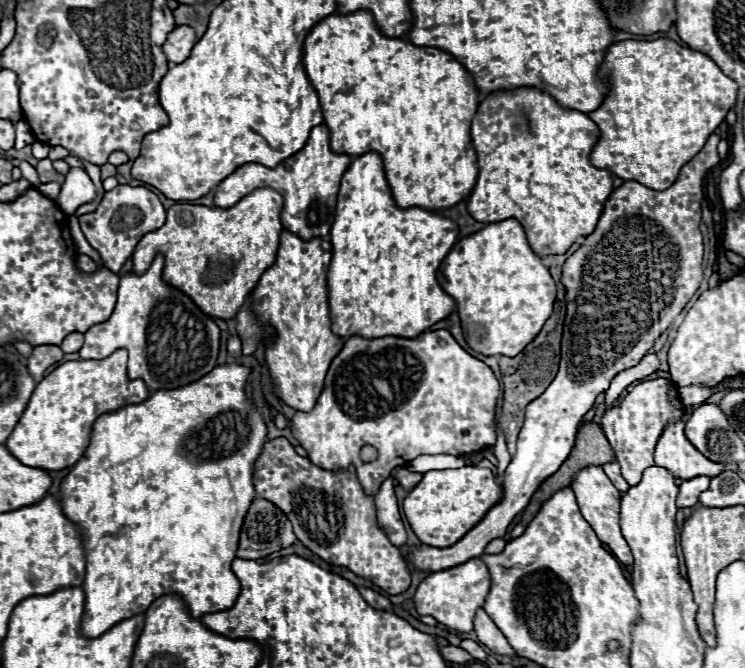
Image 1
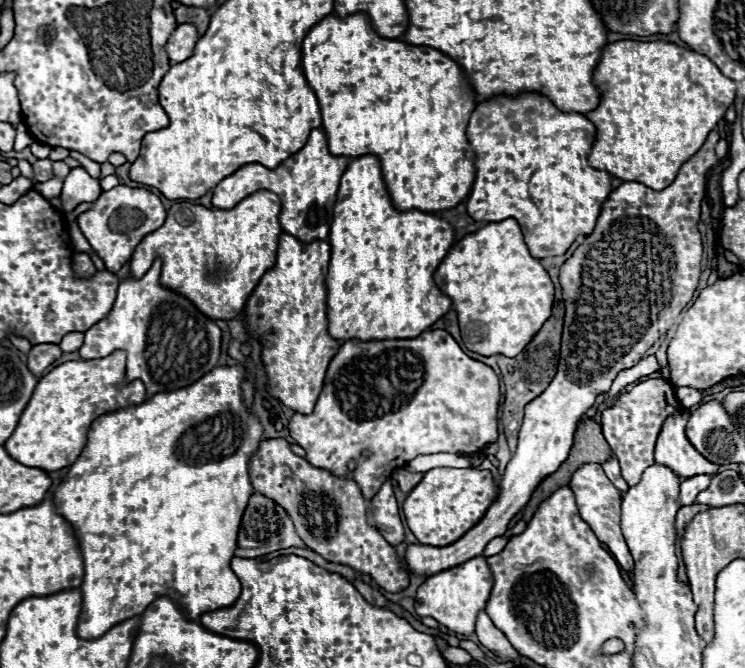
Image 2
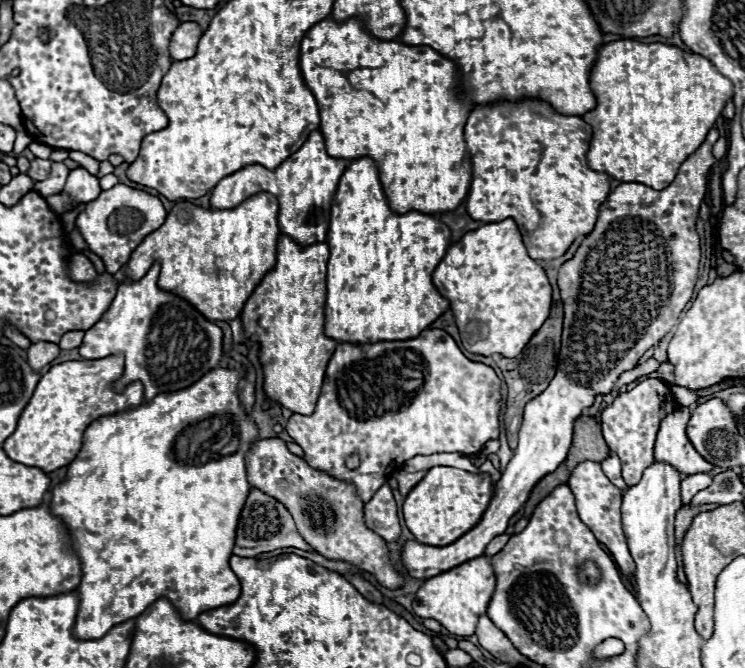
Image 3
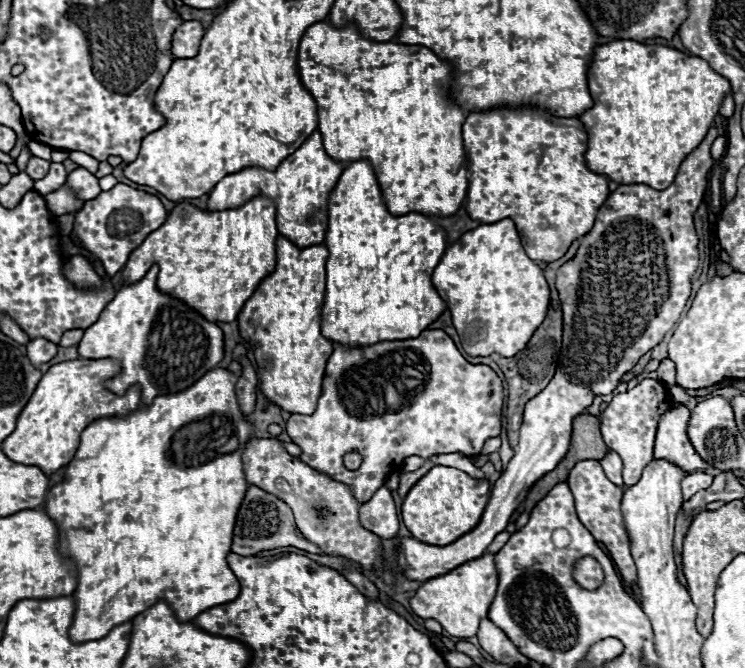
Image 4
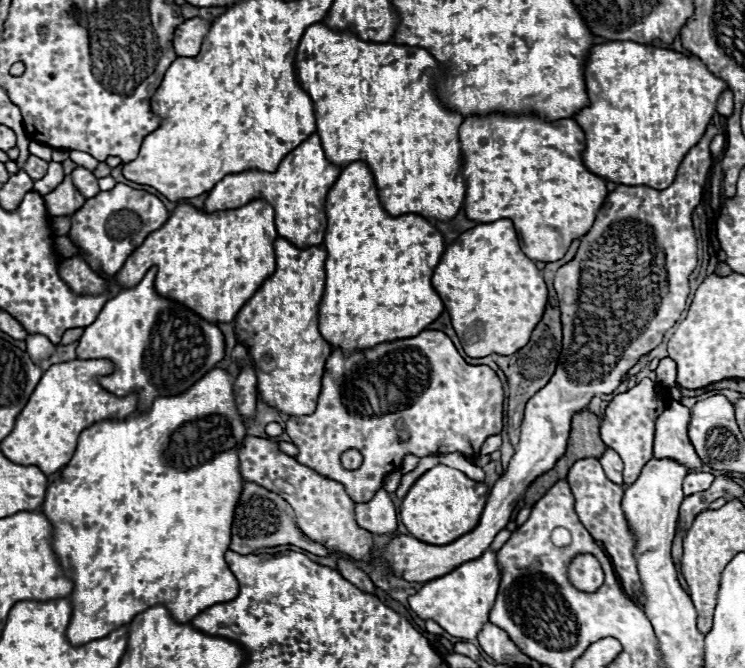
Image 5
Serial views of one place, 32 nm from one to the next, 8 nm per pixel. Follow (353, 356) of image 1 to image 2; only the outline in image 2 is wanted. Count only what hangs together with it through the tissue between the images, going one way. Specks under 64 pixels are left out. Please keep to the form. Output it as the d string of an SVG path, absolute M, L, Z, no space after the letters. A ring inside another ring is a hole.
M428 330L428 332L422 332L418 338L408 338L408 340L374 340L374 342L360 342L360 340L348 340L344 342L338 352L334 354L330 366L328 366L328 372L326 372L326 380L324 380L324 388L322 388L322 394L316 402L316 408L312 414L294 414L288 422L288 432L290 436L296 440L296 444L300 444L304 450L306 450L306 460L316 466L316 468L322 468L322 470L328 470L330 474L334 476L340 476L340 478L352 478L358 486L360 486L360 492L366 500L370 500L378 488L392 476L392 472L396 468L402 468L408 460L420 456L420 454L438 454L438 452L450 452L450 454L474 454L478 450L482 450L486 444L490 442L496 442L498 438L498 402L500 402L500 380L498 376L494 374L494 370L478 360L472 360L468 358L462 348L458 346L458 342L446 332L446 330ZM364 368L364 370L362 370ZM364 452L370 452L370 456L364 456ZM356 458L358 466L356 470L348 470L346 464L348 460Z

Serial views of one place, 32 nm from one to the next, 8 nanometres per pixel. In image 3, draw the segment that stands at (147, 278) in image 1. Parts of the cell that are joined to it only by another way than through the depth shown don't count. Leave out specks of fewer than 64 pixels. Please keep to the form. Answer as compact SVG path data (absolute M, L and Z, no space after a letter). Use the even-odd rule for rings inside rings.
M154 262L144 278L120 284L116 298L102 318L86 330L78 348L80 356L86 360L122 354L124 374L112 384L112 388L122 392L128 384L140 380L144 386L144 402L150 402L158 394L172 394L188 388L216 368L222 358L222 330L186 300L160 290L158 274L160 264Z

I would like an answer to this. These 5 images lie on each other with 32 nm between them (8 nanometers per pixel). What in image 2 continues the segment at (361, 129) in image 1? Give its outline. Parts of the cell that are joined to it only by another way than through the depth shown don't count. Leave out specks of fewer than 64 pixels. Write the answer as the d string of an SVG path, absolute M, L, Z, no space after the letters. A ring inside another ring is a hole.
M352 14L348 18L326 16L310 28L302 42L302 68L320 104L330 154L376 156L396 210L450 210L468 196L474 184L474 156L466 140L466 126L476 100L466 74L450 56L430 46L410 46L402 40L380 38L366 14Z

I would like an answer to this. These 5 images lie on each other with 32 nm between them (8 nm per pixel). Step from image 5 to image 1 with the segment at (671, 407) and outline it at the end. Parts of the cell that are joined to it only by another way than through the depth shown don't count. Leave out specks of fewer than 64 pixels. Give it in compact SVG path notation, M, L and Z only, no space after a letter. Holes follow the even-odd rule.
M684 418L672 424L666 424L662 436L656 444L654 460L658 466L668 468L674 476L682 480L690 480L694 476L718 476L726 470L724 464L716 464L706 460L684 436Z

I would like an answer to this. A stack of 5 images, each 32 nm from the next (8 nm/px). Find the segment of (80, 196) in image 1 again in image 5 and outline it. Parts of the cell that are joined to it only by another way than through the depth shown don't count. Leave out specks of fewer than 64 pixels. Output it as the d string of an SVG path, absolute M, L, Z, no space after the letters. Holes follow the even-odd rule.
M76 168L76 170L72 172L72 180L74 180L74 186L78 188L78 192L80 192L82 196L86 196L86 198L96 196L96 194L100 192L100 188L98 188L98 178L96 178L90 170L86 170L86 168Z

